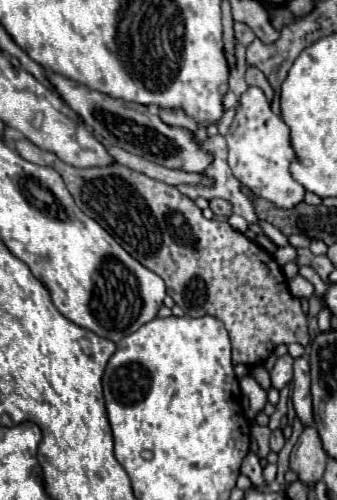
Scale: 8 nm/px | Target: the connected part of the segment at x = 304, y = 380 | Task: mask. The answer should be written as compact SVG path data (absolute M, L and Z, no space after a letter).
M307 358L295 360L295 376L293 376L293 406L303 422L303 426L315 426L313 424L313 408L311 408L311 380L310 365Z

